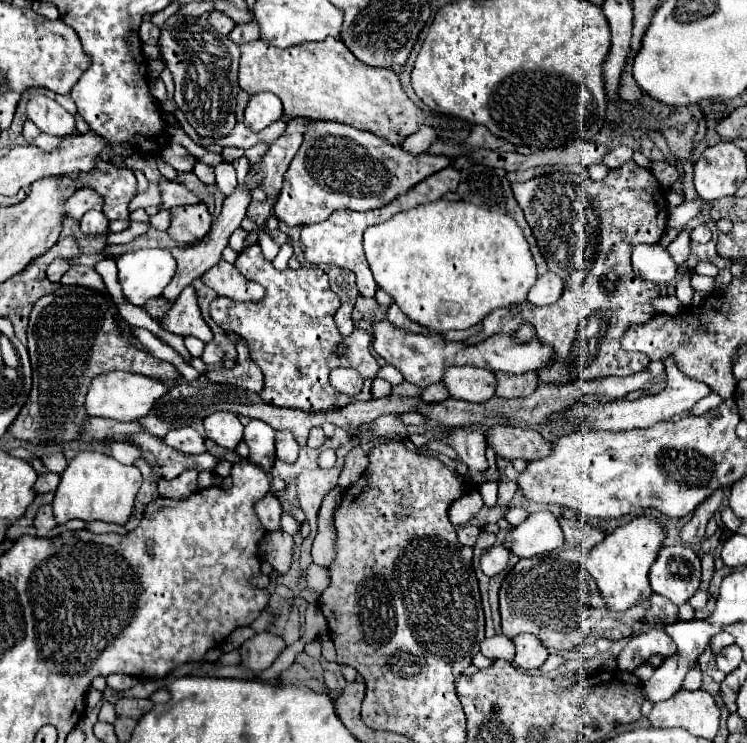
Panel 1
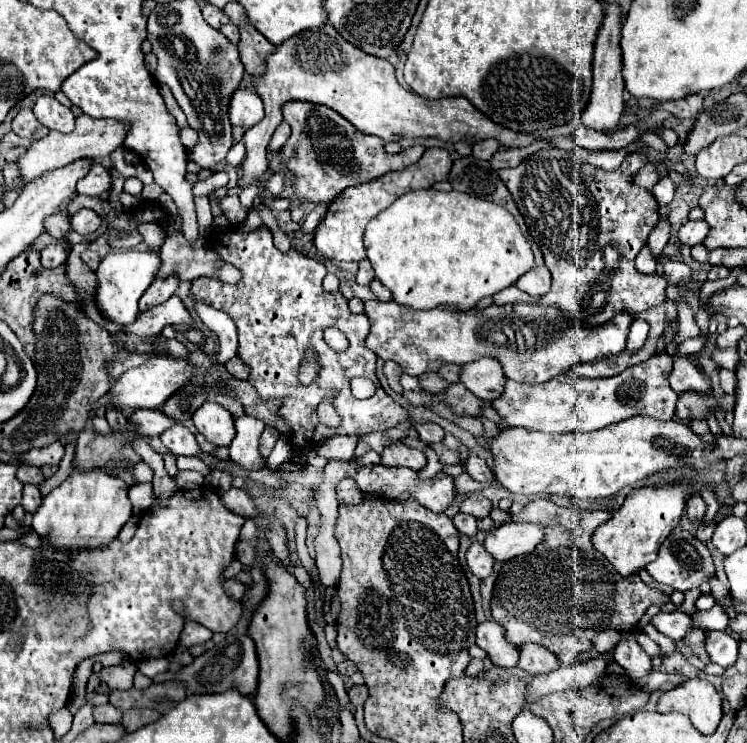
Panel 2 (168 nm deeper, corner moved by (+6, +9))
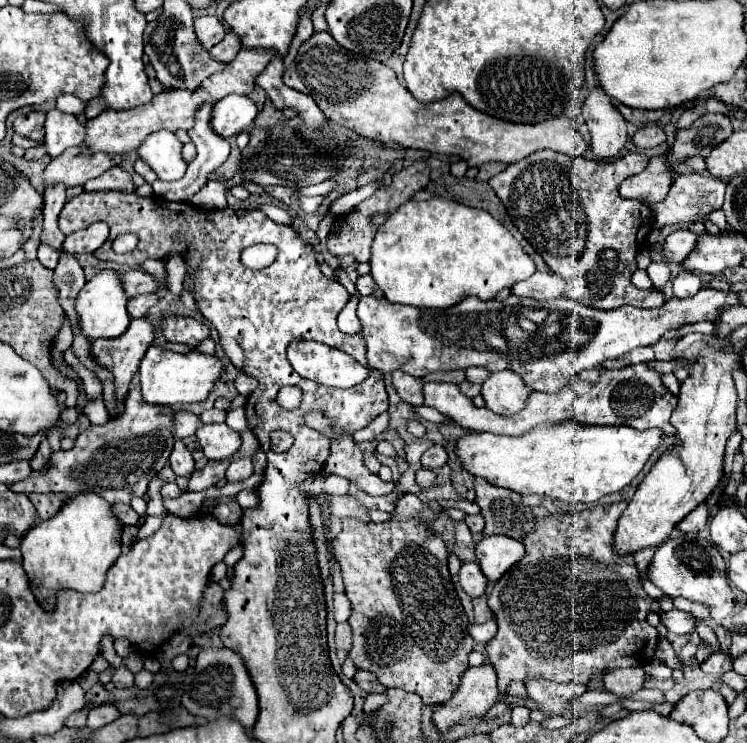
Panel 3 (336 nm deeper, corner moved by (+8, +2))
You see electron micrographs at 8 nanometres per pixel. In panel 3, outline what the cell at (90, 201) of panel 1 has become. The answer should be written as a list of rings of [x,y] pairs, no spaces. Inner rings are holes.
[[[113,166],[101,176],[85,182],[85,192],[99,192],[99,190],[119,190],[119,192],[135,192],[135,184],[131,174],[127,174],[121,166]]]

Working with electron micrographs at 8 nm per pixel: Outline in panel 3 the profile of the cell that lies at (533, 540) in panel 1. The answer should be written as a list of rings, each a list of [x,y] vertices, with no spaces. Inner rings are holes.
[[[485,536],[475,548],[477,562],[491,582],[497,582],[515,562],[519,562],[523,552],[523,544],[507,536]]]

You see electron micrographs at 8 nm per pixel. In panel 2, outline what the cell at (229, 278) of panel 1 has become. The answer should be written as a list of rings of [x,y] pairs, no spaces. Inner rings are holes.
[[[173,233],[165,239],[159,253],[163,265],[157,277],[163,277],[165,273],[177,273],[181,281],[211,277],[231,285],[239,283],[243,277],[241,271],[235,269],[235,265],[225,263],[203,237],[199,237],[195,243],[189,243],[181,233]]]

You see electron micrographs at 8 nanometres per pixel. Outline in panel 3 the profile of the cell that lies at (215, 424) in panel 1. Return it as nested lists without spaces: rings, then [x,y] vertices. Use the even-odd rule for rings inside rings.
[[[205,424],[195,434],[209,460],[223,460],[239,450],[241,436],[227,424]]]

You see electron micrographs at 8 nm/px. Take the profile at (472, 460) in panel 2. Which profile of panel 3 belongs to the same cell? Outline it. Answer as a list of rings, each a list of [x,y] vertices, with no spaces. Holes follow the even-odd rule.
[[[475,478],[475,492],[475,502],[485,518],[483,536],[501,534],[523,540],[525,534],[535,532],[535,516],[531,514],[531,508],[521,502],[521,494],[491,486],[483,478]]]

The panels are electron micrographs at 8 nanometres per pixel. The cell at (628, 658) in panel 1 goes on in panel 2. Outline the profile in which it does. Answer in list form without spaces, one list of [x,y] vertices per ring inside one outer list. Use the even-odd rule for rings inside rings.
[[[673,611],[673,613],[657,613],[651,619],[651,625],[667,635],[667,637],[685,637],[689,631],[689,617],[683,611]]]

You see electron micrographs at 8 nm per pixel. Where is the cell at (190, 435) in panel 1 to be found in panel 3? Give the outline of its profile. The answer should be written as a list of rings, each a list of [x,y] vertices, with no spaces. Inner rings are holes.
[[[181,440],[175,442],[175,448],[173,448],[169,462],[171,462],[175,476],[191,476],[195,470],[195,462],[191,458],[191,452],[185,448],[185,444]]]

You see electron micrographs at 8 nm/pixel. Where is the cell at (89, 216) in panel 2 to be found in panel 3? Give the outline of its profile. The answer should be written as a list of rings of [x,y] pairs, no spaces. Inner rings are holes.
[[[95,222],[85,230],[73,232],[65,238],[63,242],[63,252],[67,254],[85,254],[85,252],[95,252],[109,236],[109,228],[103,222]]]

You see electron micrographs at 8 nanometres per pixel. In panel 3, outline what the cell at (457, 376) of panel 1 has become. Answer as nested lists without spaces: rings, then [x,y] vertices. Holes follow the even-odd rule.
[[[511,370],[493,372],[481,390],[487,408],[495,414],[515,414],[523,410],[531,392],[523,378]]]

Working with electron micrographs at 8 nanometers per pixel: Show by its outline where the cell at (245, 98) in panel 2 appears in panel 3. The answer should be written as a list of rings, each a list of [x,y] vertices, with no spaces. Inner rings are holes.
[[[225,96],[211,110],[211,128],[221,136],[229,138],[239,132],[247,132],[257,116],[257,106],[247,96]]]

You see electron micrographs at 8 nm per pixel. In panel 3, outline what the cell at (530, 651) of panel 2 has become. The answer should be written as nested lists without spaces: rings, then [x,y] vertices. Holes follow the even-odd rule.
[[[527,680],[527,694],[539,704],[539,710],[551,718],[573,710],[575,700],[587,692],[583,684],[557,684],[549,680]]]

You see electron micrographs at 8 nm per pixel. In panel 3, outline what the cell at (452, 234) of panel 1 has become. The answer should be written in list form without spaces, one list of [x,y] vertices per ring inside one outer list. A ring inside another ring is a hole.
[[[429,198],[423,202],[409,200],[389,214],[387,222],[375,234],[369,264],[375,284],[383,290],[389,302],[421,308],[449,308],[467,296],[491,300],[499,290],[511,288],[535,272],[533,258],[489,212],[467,208],[445,198]]]

